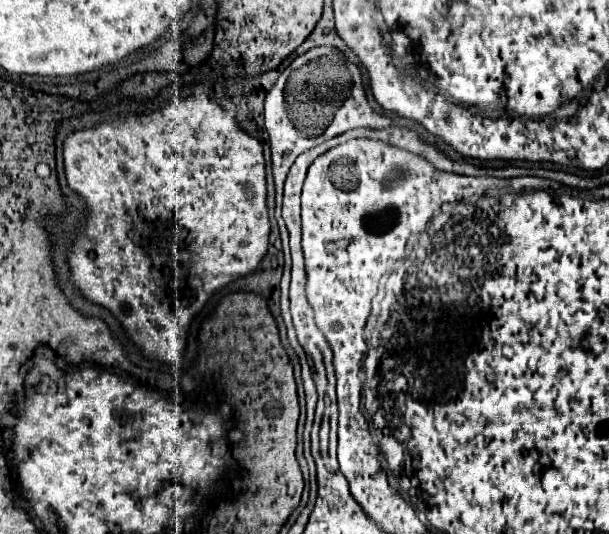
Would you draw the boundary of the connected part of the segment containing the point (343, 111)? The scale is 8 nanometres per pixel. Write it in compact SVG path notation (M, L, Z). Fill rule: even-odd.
M330 45L308 49L306 53L298 55L282 71L282 75L278 77L278 81L274 83L274 87L268 91L268 95L264 99L264 115L266 115L266 131L270 135L272 171L274 171L274 181L276 181L276 219L278 219L280 237L282 237L282 245L284 245L284 259L286 259L284 275L282 275L282 317L284 317L284 323L288 329L290 347L296 351L296 355L300 359L304 393L306 393L306 411L308 411L308 419L312 419L314 409L316 409L316 385L312 381L304 349L296 341L296 333L292 327L290 311L288 311L288 285L290 285L292 263L290 263L290 249L288 249L288 229L280 217L284 179L286 179L288 169L294 163L294 159L300 153L312 149L314 145L320 145L322 141L328 141L328 139L332 139L332 137L336 137L348 129L354 129L354 127L382 129L382 127L388 127L392 121L390 121L390 117L376 113L370 107L370 103L366 99L364 85L362 85L360 67L354 65L352 61L348 61L342 51L338 51L336 47L330 47ZM328 113L332 113L330 119L328 119Z

